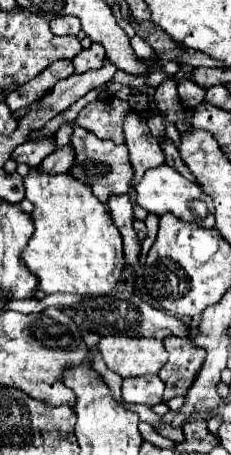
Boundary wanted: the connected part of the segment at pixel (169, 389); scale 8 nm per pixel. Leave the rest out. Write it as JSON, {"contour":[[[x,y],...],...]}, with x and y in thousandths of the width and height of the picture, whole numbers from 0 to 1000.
{"contour":[[[719,743],[710,765],[736,787],[684,826],[719,844],[701,866],[701,884],[719,888],[753,870],[805,870],[805,857],[823,857],[857,813],[874,809],[892,774],[866,760],[840,760],[823,743]]]}

